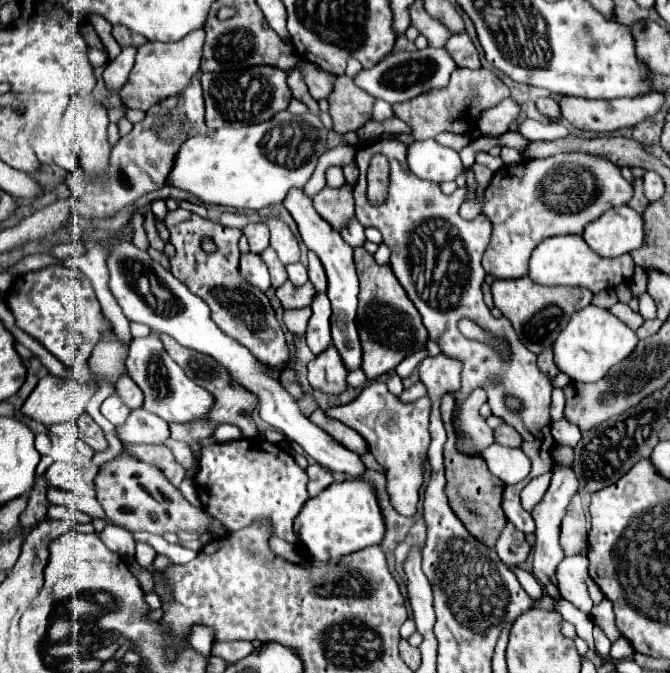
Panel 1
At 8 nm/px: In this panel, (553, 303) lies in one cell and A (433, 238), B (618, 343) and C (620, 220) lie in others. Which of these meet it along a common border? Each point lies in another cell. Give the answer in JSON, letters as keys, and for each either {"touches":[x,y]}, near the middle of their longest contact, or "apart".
{"A":{"touches":[518,336]},"B":{"touches":[568,321]},"C":"apart"}

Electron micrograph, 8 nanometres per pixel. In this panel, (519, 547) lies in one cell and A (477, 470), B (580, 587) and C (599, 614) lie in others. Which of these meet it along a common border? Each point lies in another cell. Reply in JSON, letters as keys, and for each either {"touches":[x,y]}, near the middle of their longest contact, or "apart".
{"A":{"touches":[500,534]},"B":"apart","C":"apart"}

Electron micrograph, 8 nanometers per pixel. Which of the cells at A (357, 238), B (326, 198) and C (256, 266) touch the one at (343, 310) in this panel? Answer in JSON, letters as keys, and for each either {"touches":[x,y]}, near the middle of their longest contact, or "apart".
{"A":{"touches":[345,241]},"B":{"touches":[322,217]},"C":"apart"}

